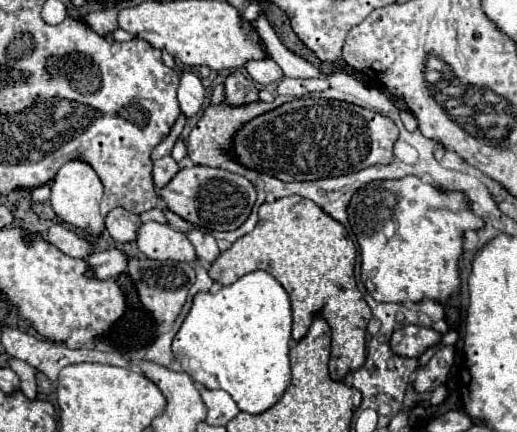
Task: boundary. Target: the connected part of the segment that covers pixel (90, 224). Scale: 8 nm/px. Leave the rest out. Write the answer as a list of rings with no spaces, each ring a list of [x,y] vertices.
[[[71,159],[65,165],[61,165],[51,185],[51,207],[55,215],[67,225],[79,227],[85,233],[89,231],[93,235],[99,235],[103,231],[103,217],[99,213],[101,197],[103,197],[103,183],[99,175],[93,171],[93,167],[89,167],[89,163],[79,159]]]

